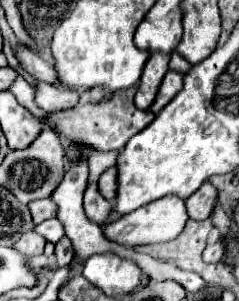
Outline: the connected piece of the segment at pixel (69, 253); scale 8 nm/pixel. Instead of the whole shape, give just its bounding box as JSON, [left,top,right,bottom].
[56,237,74,267]

